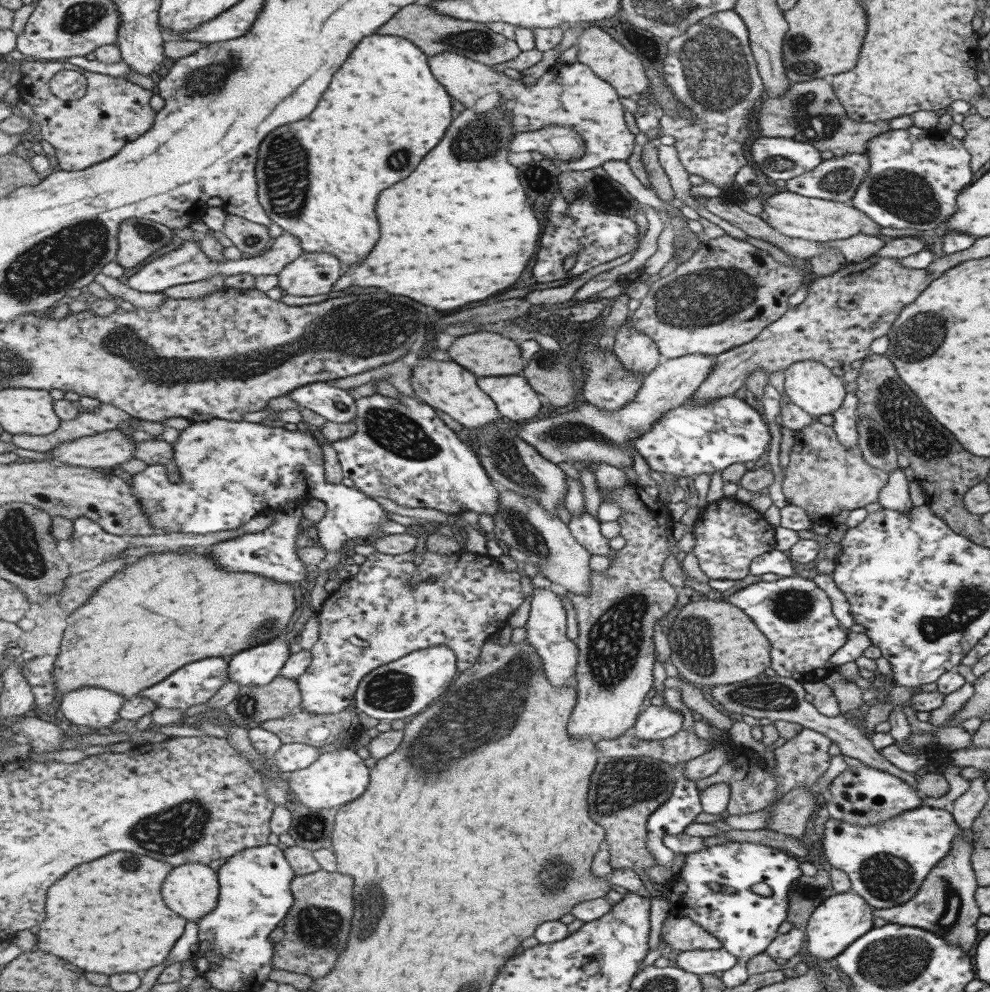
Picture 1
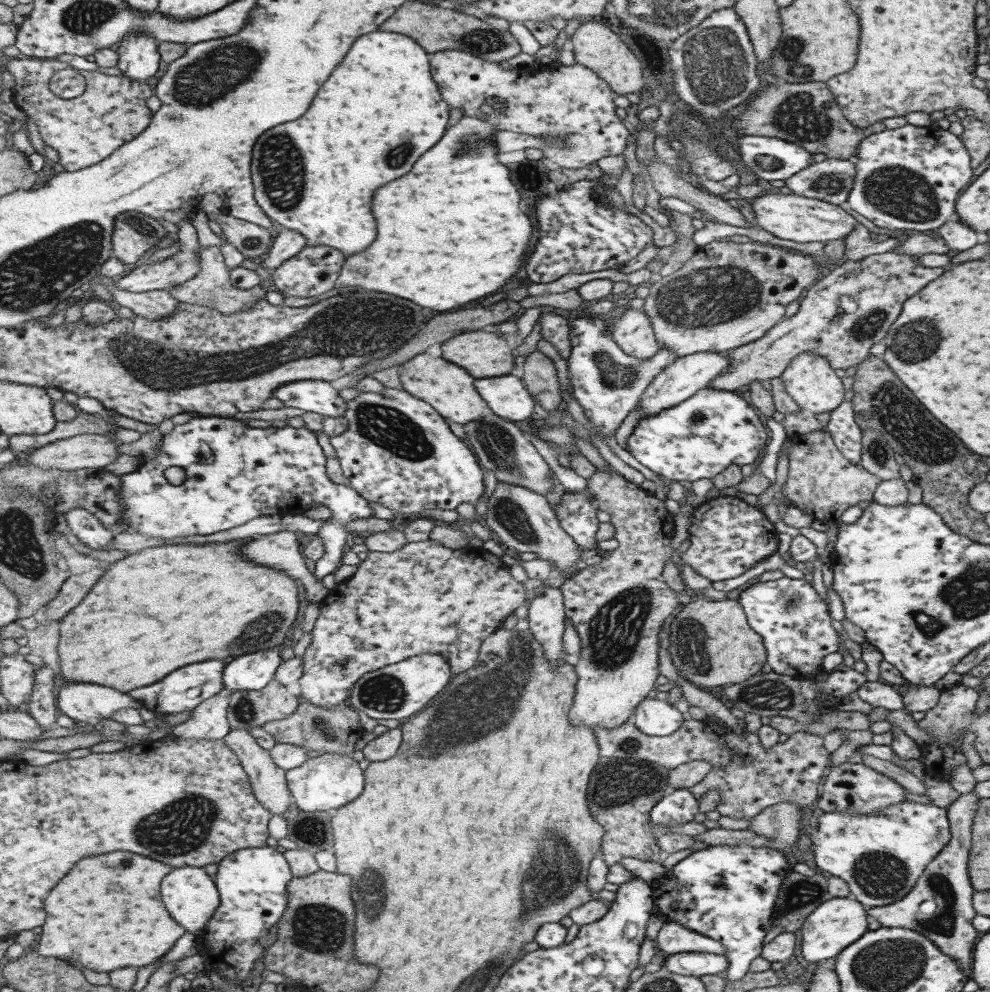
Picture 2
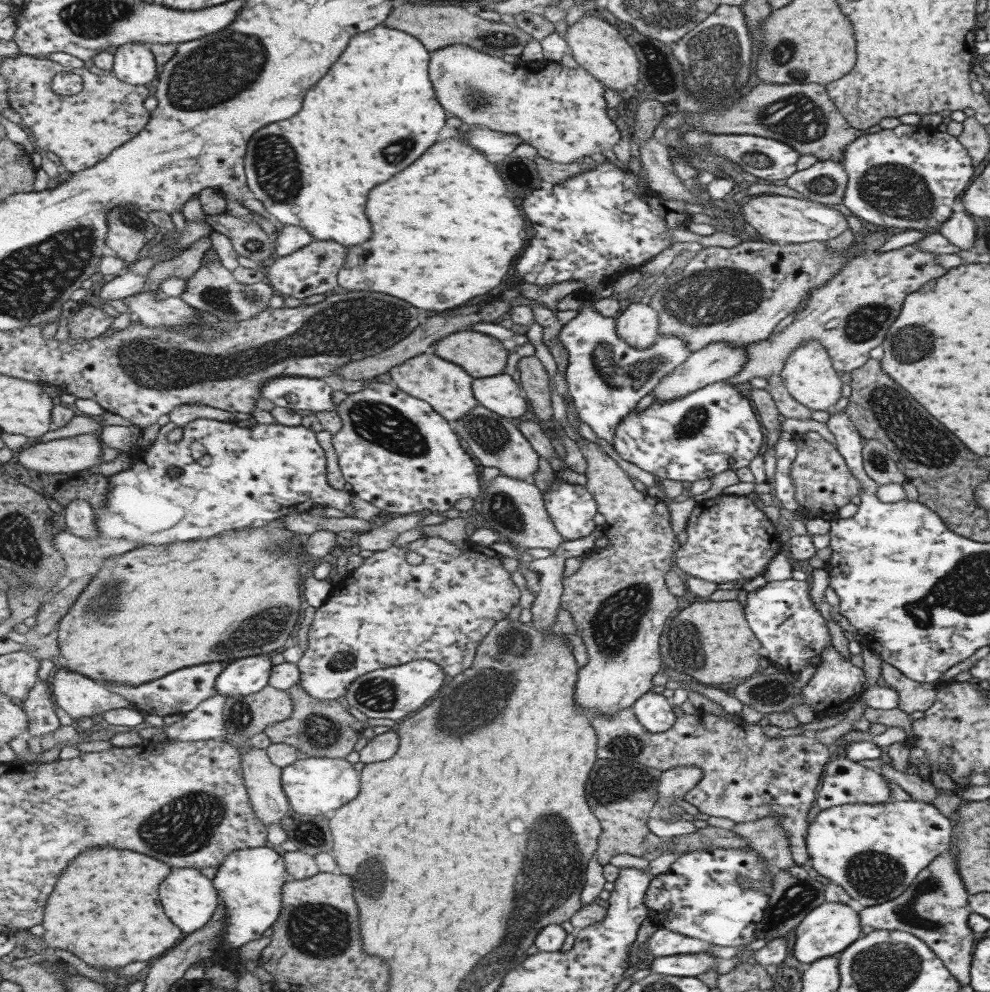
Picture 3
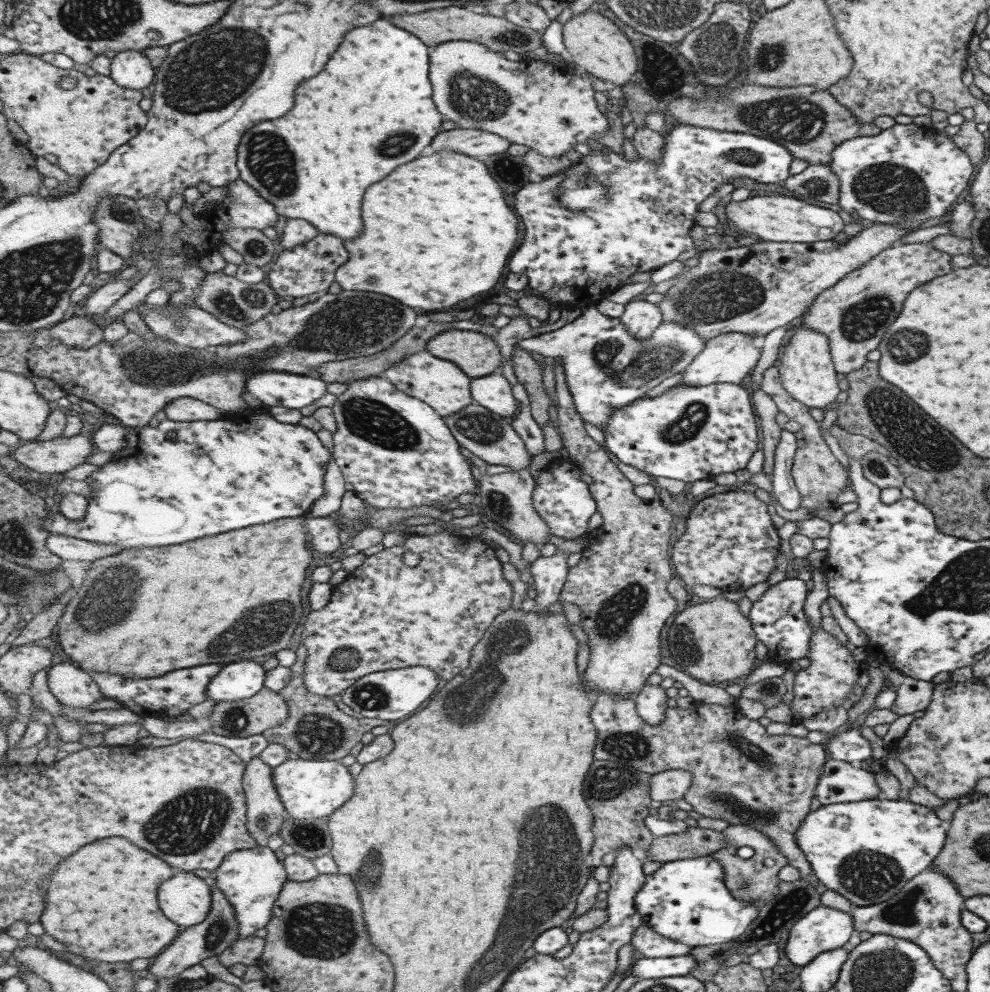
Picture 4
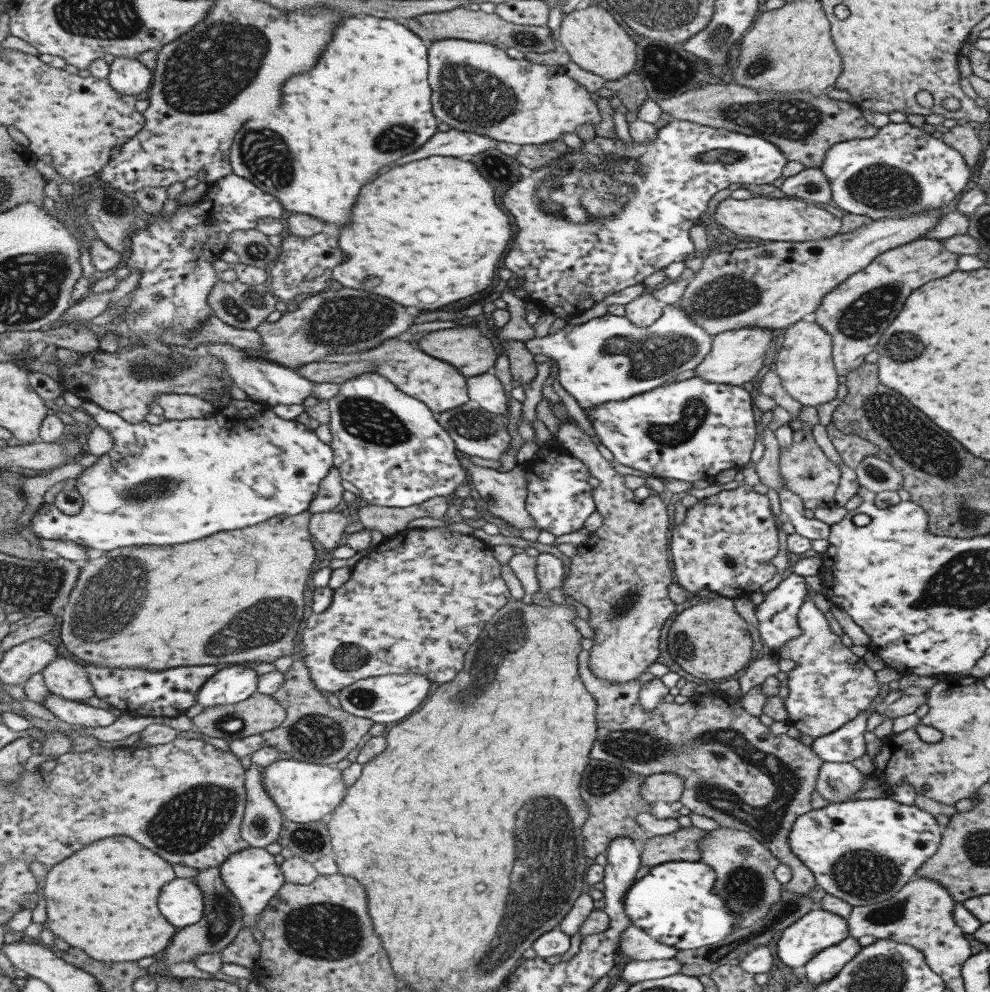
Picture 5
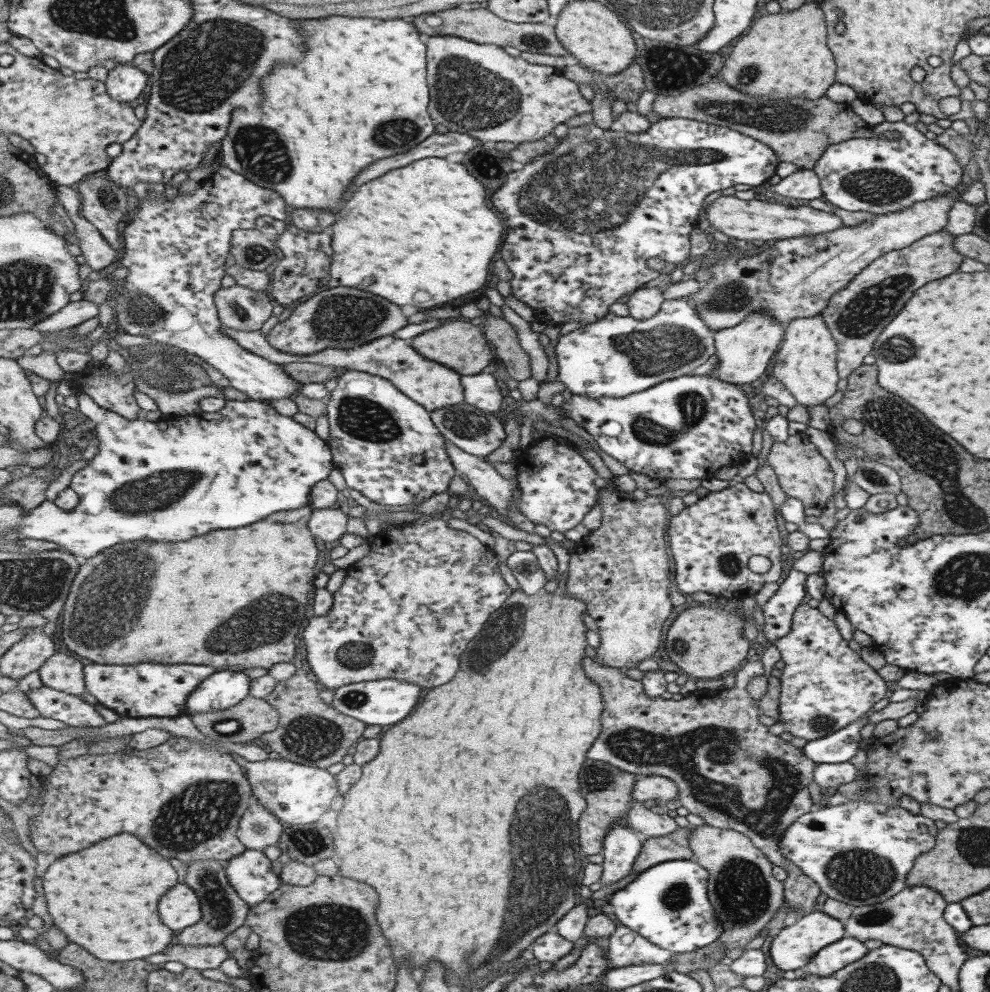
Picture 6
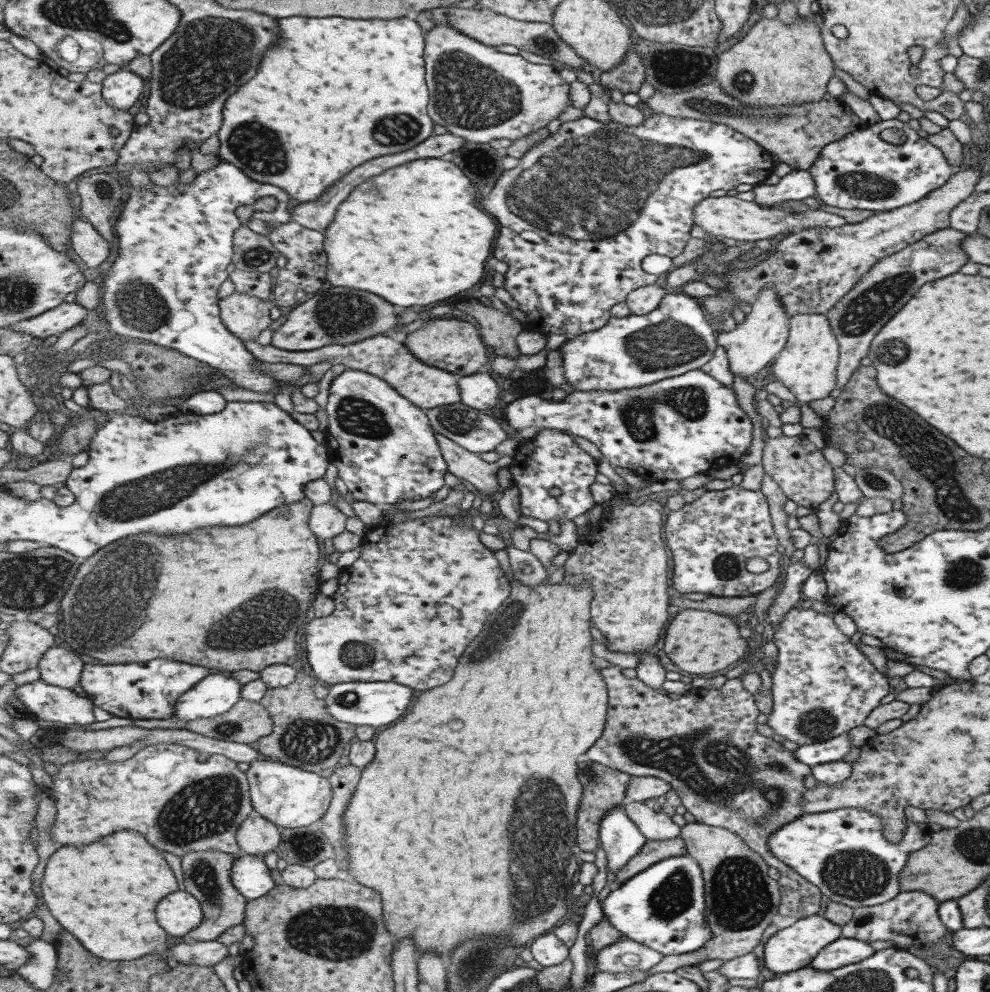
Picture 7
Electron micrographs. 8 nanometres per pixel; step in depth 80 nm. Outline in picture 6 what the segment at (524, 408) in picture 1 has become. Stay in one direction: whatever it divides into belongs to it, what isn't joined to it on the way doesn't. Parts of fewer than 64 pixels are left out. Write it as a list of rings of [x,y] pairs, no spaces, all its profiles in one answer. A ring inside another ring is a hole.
[[[486,371],[471,376],[462,376],[465,402],[483,411],[497,412],[502,408],[503,394],[493,375],[493,371]]]

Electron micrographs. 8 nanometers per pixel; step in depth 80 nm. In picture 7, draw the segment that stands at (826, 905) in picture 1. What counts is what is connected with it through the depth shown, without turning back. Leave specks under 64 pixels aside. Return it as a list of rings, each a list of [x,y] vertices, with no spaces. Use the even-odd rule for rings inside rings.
[[[817,915],[798,919],[791,926],[777,930],[773,936],[763,942],[763,966],[772,973],[787,973],[804,968],[826,947],[827,944],[841,938],[841,928]]]

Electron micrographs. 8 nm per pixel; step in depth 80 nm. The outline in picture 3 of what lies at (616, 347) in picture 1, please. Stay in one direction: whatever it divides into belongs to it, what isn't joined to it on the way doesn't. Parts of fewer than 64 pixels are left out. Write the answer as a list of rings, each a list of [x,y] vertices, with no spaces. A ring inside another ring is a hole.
[[[630,303],[615,320],[619,338],[633,348],[646,349],[658,337],[658,316],[648,304]]]

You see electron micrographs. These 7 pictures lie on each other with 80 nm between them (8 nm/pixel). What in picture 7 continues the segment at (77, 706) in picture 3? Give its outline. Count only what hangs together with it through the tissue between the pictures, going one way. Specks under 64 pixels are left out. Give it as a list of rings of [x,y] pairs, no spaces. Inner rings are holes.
[[[62,643],[43,655],[37,669],[46,683],[72,689],[81,684],[84,665],[83,657]]]

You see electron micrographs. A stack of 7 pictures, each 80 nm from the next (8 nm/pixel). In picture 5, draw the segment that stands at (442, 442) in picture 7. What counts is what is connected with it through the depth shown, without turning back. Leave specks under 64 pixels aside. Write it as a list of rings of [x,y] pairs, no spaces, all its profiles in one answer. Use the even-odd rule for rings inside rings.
[[[461,450],[458,452],[459,462],[467,468],[470,475],[470,483],[474,485],[480,496],[480,503],[484,506],[484,513],[493,515],[503,519],[510,525],[515,526],[519,530],[525,530],[534,526],[539,531],[541,528],[536,526],[535,519],[527,510],[526,500],[529,491],[529,483],[527,483],[527,471],[524,465],[517,463],[514,469],[508,472],[499,472],[493,468],[486,468],[473,464],[471,456],[467,456]]]

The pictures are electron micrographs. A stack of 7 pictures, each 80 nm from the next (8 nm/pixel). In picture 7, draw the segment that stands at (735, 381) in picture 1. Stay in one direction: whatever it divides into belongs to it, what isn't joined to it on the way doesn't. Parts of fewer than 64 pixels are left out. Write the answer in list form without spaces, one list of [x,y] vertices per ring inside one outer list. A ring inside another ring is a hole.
[[[950,226],[933,231],[917,242],[878,260],[824,315],[838,344],[836,388],[849,382],[851,374],[859,366],[859,360],[868,353],[875,333],[913,296],[922,285],[949,276],[968,261],[960,244],[968,236]]]

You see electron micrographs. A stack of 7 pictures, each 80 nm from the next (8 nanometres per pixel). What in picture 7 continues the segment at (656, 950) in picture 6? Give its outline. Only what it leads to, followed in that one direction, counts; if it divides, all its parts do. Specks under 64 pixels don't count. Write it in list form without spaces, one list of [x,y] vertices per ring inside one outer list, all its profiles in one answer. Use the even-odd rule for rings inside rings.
[[[621,935],[621,939],[597,952],[595,966],[597,973],[629,973],[638,969],[647,971],[663,958],[663,955],[634,940]]]

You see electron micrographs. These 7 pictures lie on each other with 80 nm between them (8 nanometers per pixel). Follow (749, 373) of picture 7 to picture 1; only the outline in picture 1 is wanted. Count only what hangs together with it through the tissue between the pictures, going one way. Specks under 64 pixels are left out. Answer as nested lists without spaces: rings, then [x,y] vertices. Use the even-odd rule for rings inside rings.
[[[695,353],[662,359],[642,381],[635,398],[619,411],[603,411],[597,409],[594,404],[585,403],[572,412],[557,414],[554,418],[538,417],[530,420],[517,430],[517,434],[521,440],[535,446],[539,454],[555,464],[570,462],[576,468],[593,468],[595,464],[605,462],[618,469],[631,467],[633,464],[631,452],[635,450],[633,440],[649,432],[663,414],[691,398],[710,374],[715,363],[715,356]]]

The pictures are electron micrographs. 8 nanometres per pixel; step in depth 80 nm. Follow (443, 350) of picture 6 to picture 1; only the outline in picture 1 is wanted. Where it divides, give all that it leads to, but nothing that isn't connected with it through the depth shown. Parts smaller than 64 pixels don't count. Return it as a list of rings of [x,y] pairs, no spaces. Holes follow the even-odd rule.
[[[477,332],[457,338],[447,352],[451,360],[478,377],[517,375],[525,370],[521,348],[515,340],[501,336],[500,332]]]

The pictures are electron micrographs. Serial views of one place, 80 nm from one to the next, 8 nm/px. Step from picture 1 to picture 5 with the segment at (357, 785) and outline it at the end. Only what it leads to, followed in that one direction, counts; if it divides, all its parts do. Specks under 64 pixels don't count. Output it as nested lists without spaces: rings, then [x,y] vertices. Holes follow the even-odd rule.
[[[288,757],[262,767],[262,777],[266,791],[279,810],[287,819],[296,823],[327,819],[329,813],[343,802],[349,790],[341,770],[335,765],[313,764]]]

